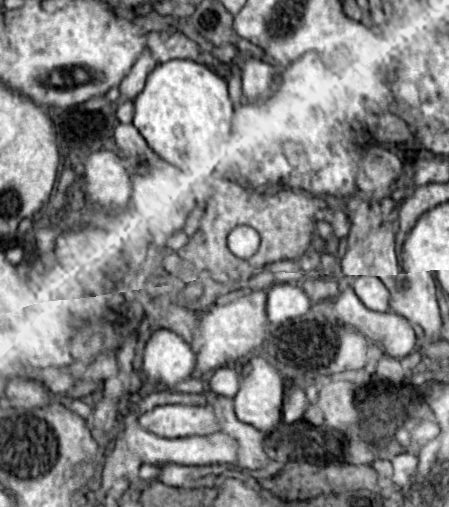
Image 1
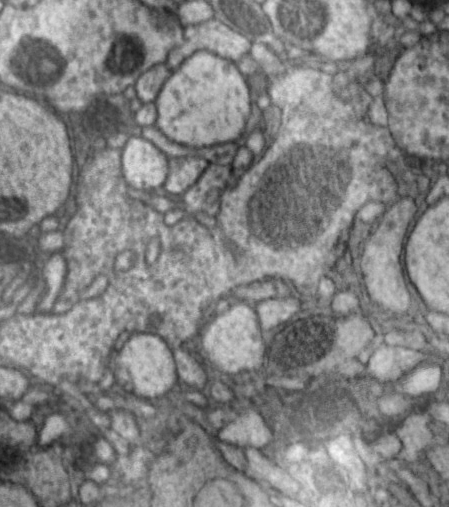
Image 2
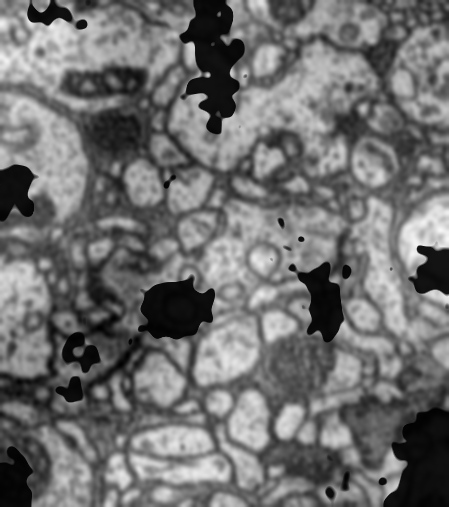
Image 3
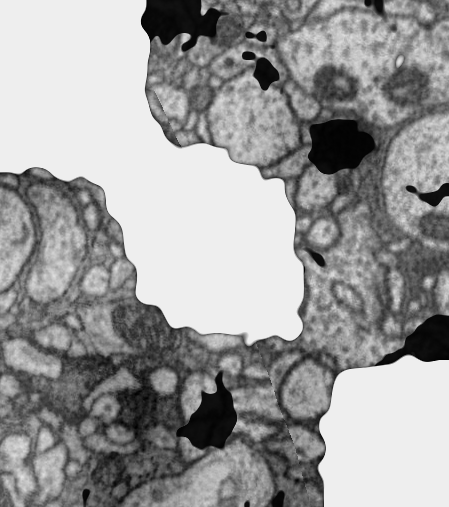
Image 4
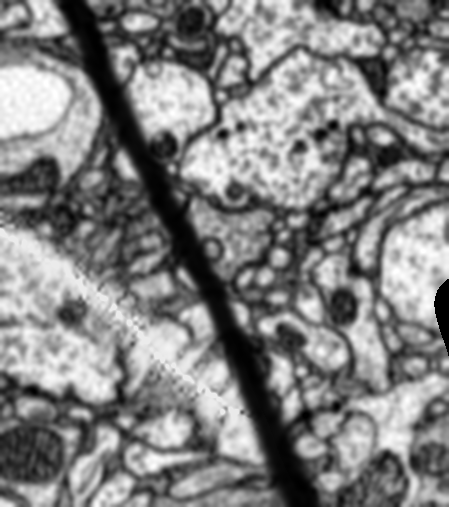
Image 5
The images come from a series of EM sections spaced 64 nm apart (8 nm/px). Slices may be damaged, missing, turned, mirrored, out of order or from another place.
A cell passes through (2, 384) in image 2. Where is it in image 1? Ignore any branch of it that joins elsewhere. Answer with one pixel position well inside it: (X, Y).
(27, 394)

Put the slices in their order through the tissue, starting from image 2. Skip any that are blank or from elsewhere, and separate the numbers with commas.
2, 4, 3, 1, 5

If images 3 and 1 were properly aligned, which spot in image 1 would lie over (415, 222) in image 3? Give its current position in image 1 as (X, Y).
(419, 232)

